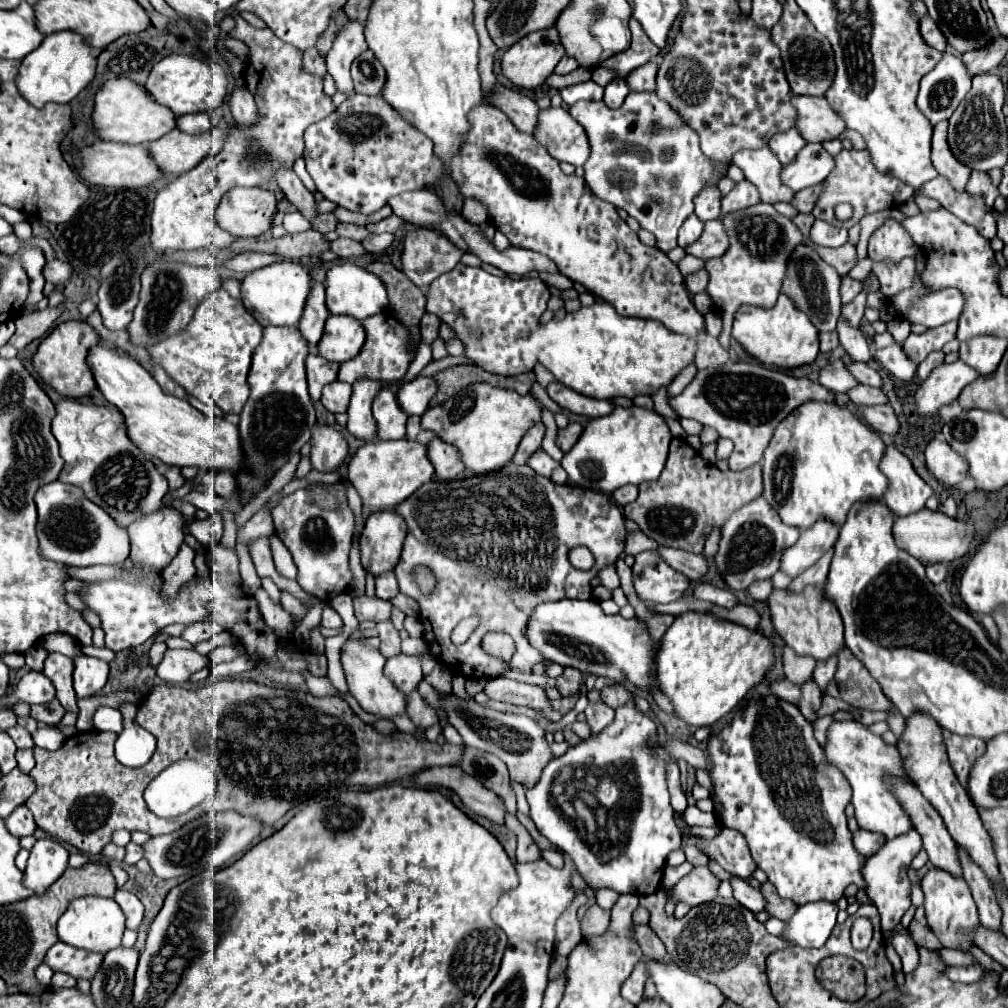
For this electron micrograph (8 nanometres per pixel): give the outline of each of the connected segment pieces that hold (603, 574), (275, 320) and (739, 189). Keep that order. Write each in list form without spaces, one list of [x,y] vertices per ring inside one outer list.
[[[610,564],[610,566],[604,566],[600,572],[598,572],[598,578],[602,582],[604,588],[608,590],[614,590],[620,586],[620,580],[618,580],[618,574],[616,574],[616,566]]]
[[[282,260],[246,274],[242,280],[242,304],[262,326],[296,326],[304,314],[310,290],[310,272],[298,260]]]
[[[742,180],[740,184],[734,186],[734,190],[722,198],[722,216],[724,214],[732,214],[736,210],[744,210],[746,206],[754,206],[760,202],[758,190],[754,184],[750,184],[748,180]]]

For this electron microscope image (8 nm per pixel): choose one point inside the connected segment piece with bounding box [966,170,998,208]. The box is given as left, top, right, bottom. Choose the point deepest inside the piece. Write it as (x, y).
(979, 184)

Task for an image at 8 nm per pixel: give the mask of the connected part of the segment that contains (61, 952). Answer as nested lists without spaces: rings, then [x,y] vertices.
[[[56,942],[48,952],[44,962],[54,970],[54,972],[66,972],[74,978],[86,978],[90,980],[96,970],[102,964],[104,954],[96,952],[86,952],[74,946],[68,946],[64,942]]]

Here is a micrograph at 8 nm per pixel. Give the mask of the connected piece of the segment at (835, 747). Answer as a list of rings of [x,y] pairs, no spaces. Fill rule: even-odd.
[[[848,720],[848,722],[834,722],[828,728],[828,744],[824,752],[828,762],[832,762],[832,766],[838,766],[852,786],[852,804],[856,808],[856,820],[860,828],[870,832],[880,832],[888,840],[906,834],[908,830],[914,830],[912,820],[900,806],[896,794],[892,794],[890,790],[892,780],[902,780],[912,784],[912,778],[904,768],[904,758],[898,752],[898,746],[886,744],[880,736],[872,734],[860,722]]]

